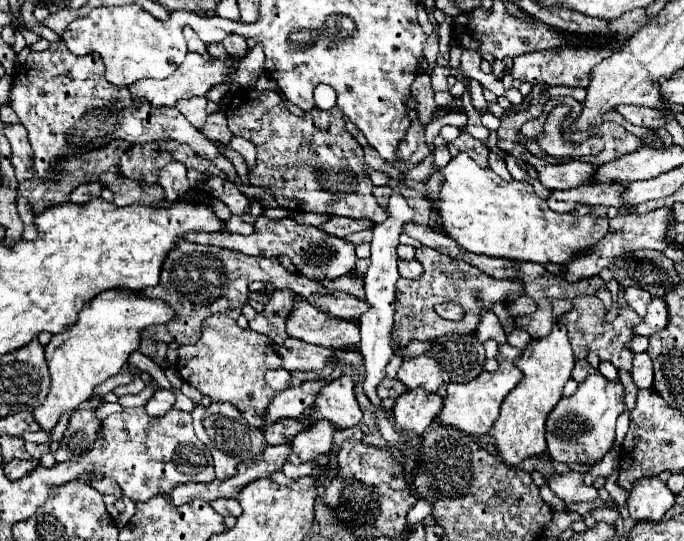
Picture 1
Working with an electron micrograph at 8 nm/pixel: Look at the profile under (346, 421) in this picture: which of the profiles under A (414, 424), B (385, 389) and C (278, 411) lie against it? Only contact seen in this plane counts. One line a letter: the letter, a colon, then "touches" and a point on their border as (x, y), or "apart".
A: apart
B: apart
C: touches (317, 394)

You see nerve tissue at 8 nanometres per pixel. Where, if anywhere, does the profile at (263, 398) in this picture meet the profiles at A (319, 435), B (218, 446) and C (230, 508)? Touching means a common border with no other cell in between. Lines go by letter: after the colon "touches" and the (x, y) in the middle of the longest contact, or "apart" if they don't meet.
A: apart
B: touches (240, 412)
C: apart

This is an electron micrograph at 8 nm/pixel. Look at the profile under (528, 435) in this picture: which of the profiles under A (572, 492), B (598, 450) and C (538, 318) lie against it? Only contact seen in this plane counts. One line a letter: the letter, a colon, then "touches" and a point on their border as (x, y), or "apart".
A: apart
B: touches (545, 423)
C: touches (552, 318)

